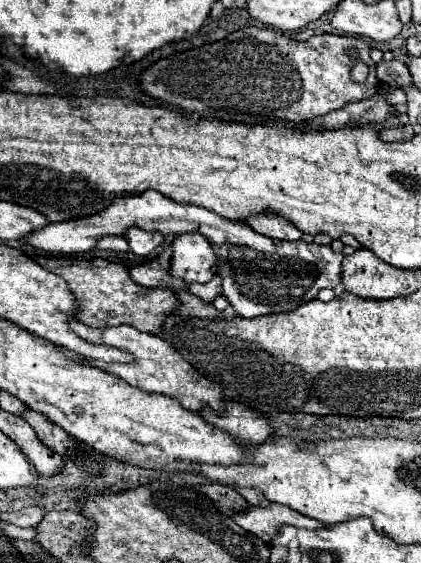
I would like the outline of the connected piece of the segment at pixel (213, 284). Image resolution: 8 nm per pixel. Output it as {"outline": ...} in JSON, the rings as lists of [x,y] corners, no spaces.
{"outline":[[[214,275],[212,281],[208,281],[208,283],[192,283],[192,285],[188,287],[188,291],[190,291],[192,295],[200,297],[200,299],[206,301],[206,303],[212,303],[218,295],[222,295],[222,281],[220,281],[218,275]]]}

